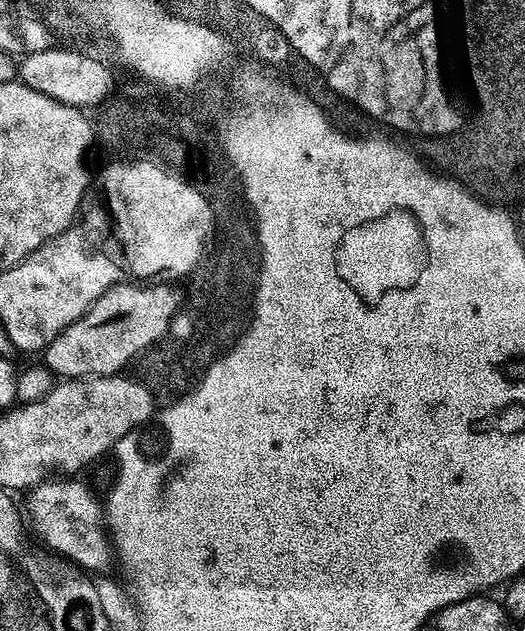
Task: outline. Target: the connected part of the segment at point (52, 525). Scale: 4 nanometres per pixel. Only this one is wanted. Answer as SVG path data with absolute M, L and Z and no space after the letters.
M50 479L40 482L26 494L27 509L25 505L25 517L29 522L29 529L32 529L49 548L52 554L66 559L79 566L84 571L101 569L109 561L109 539L105 534L105 517L101 512L101 505L91 498L91 493L77 479Z

